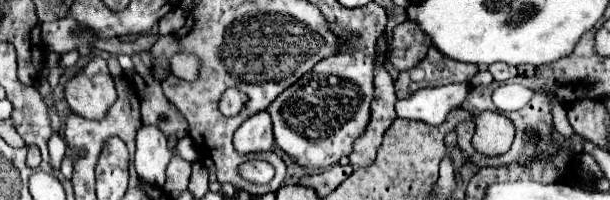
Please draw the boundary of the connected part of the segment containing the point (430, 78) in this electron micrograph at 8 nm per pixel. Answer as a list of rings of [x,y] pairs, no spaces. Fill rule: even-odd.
[[[430,47],[422,63],[398,75],[396,97],[406,99],[424,87],[440,87],[446,83],[470,83],[476,73],[476,65],[450,61],[448,57],[442,57],[442,53],[438,53],[434,47]]]

